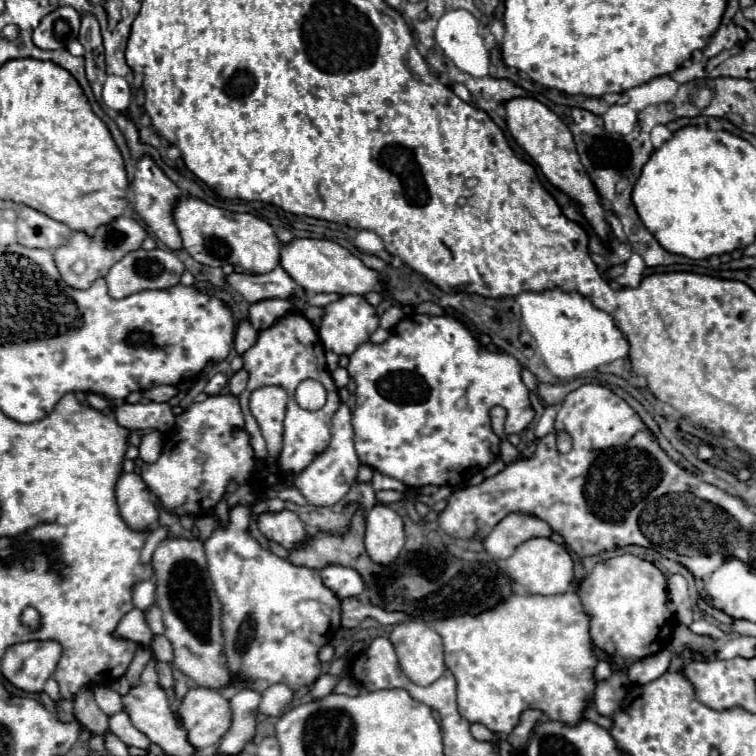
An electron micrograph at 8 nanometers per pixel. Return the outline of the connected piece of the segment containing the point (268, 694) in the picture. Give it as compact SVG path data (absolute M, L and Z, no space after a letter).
M275 684L261 694L259 712L265 716L281 716L293 702L293 690L285 684Z

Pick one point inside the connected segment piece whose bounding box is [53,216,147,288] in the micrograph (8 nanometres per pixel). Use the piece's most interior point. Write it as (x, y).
(84, 258)

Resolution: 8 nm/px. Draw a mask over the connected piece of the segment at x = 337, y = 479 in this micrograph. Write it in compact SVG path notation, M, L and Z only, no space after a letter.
M339 406L339 410L333 416L331 422L331 442L325 448L325 452L321 452L311 464L309 468L301 470L299 474L289 474L291 482L295 482L295 486L301 490L301 494L305 496L305 500L309 500L311 504L319 504L319 506L333 506L335 502L339 502L351 488L351 484L355 482L357 476L357 468L359 468L359 458L355 454L353 448L353 428L351 428L351 410L347 406Z

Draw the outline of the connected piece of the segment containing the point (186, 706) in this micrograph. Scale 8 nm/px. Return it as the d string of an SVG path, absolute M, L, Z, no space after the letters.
M193 688L193 690L189 690L185 694L185 698L183 698L181 706L179 706L179 718L181 718L181 726L187 730L187 740L195 750L215 746L231 726L229 700L223 698L217 690Z

